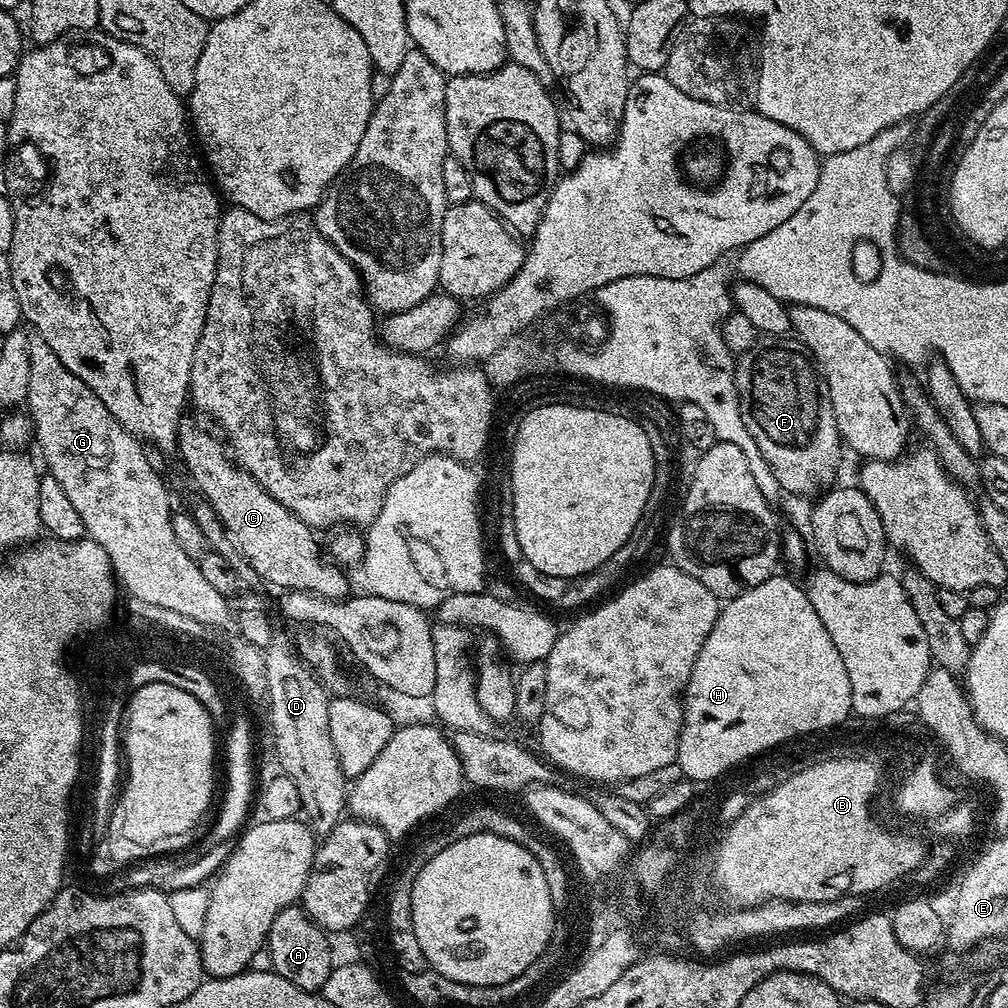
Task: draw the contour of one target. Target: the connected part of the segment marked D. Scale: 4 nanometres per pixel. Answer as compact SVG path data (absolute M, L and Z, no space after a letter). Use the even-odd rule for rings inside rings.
M273 631L270 642L263 649L266 668L266 700L270 702L270 728L272 742L280 764L279 769L294 782L300 794L301 809L305 812L305 819L309 822L313 833L320 838L329 836L343 819L347 807L348 782L344 771L341 770L337 756L334 754L334 744L330 737L329 702L330 694L326 687L313 674L311 668L304 663L295 652L293 637Z

